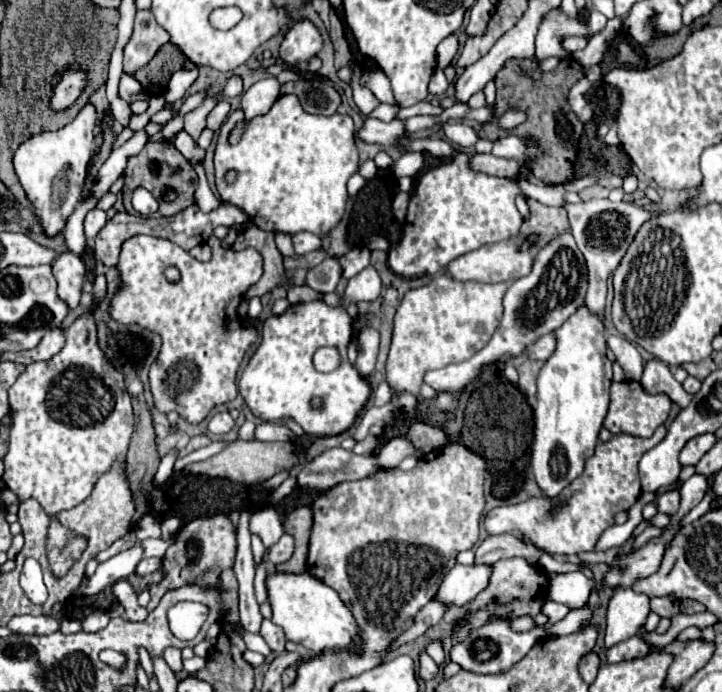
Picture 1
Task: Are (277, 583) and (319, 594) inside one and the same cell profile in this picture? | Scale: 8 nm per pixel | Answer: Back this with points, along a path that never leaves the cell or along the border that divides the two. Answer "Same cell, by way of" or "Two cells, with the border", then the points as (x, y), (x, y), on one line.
Same cell, by way of (299, 587)

